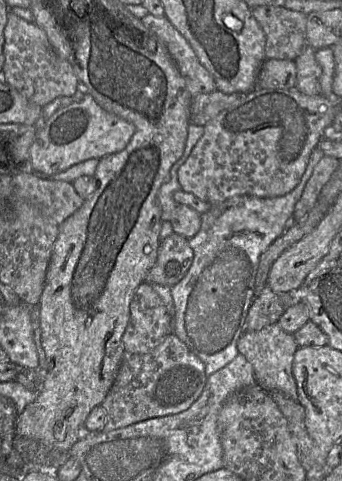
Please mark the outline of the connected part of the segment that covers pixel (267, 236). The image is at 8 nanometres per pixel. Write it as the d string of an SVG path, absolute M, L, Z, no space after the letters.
M300 180L291 192L279 197L234 196L211 203L210 209L201 214L200 230L189 239L194 252L192 265L185 277L171 287L171 294L175 308L173 333L204 363L207 376L225 367L239 354L237 342L246 331L246 318L255 298L260 256L290 225L295 205L306 184L307 181Z

